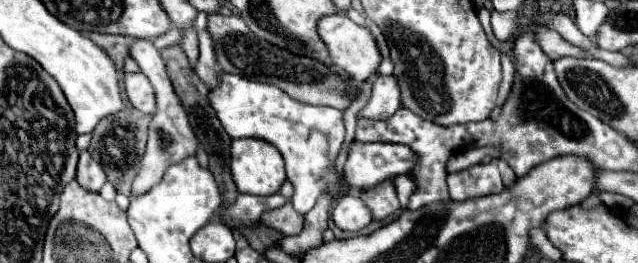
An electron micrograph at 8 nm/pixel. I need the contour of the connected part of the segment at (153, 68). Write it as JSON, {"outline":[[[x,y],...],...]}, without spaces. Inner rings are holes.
{"outline":[[[140,39],[140,41],[134,41],[134,45],[130,47],[130,53],[132,53],[132,59],[140,65],[142,73],[150,79],[150,83],[152,83],[152,87],[156,91],[156,101],[158,101],[156,115],[150,121],[146,155],[142,159],[142,167],[140,167],[140,171],[138,171],[136,179],[134,179],[134,185],[132,185],[132,195],[142,195],[144,191],[150,191],[150,187],[154,187],[162,179],[166,167],[196,155],[198,139],[194,135],[194,129],[192,129],[190,121],[188,121],[184,105],[180,103],[180,97],[176,95],[176,91],[174,91],[174,87],[170,83],[170,77],[166,73],[166,67],[164,67],[164,61],[160,57],[160,51],[152,43]]]}

